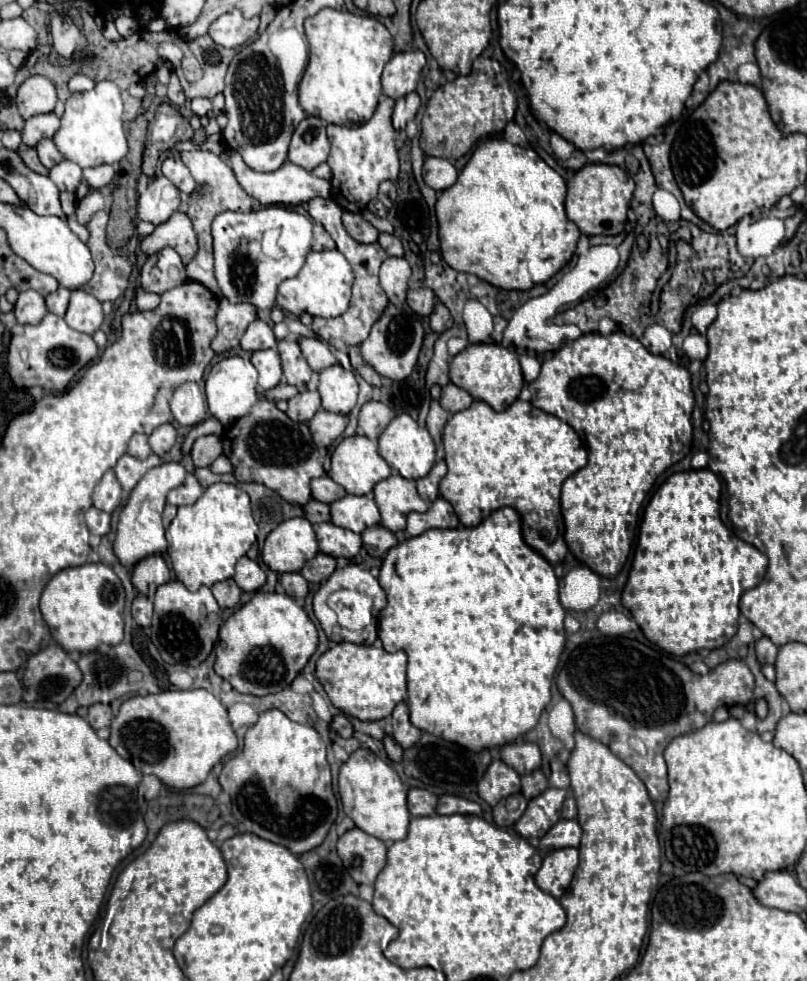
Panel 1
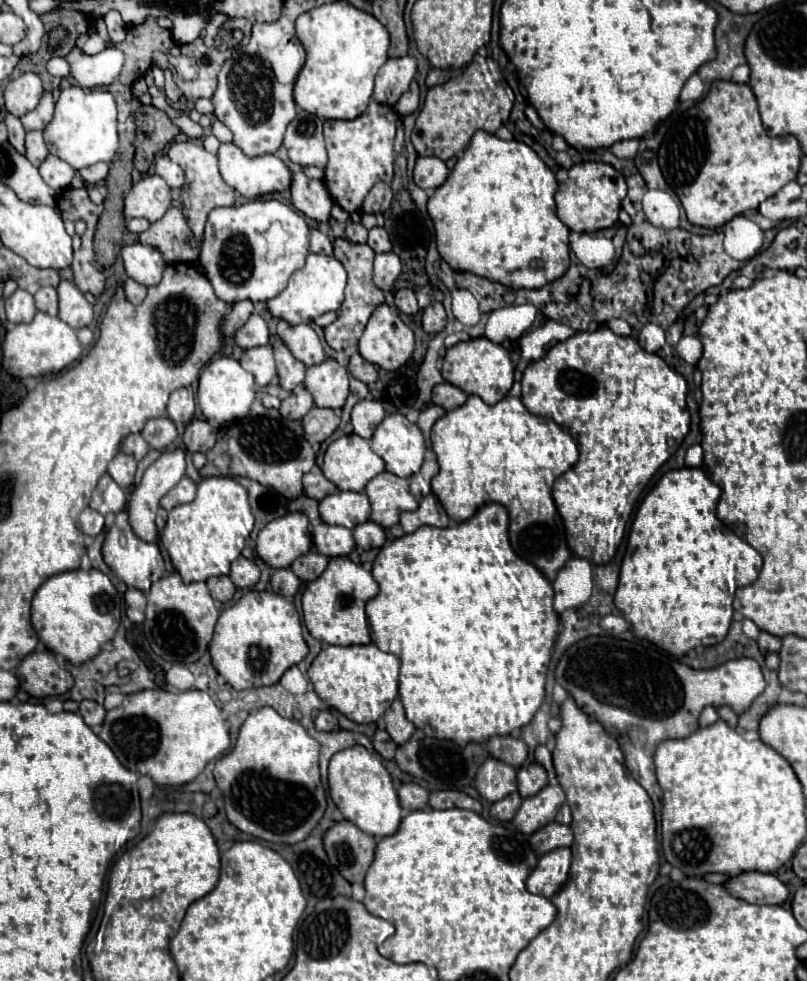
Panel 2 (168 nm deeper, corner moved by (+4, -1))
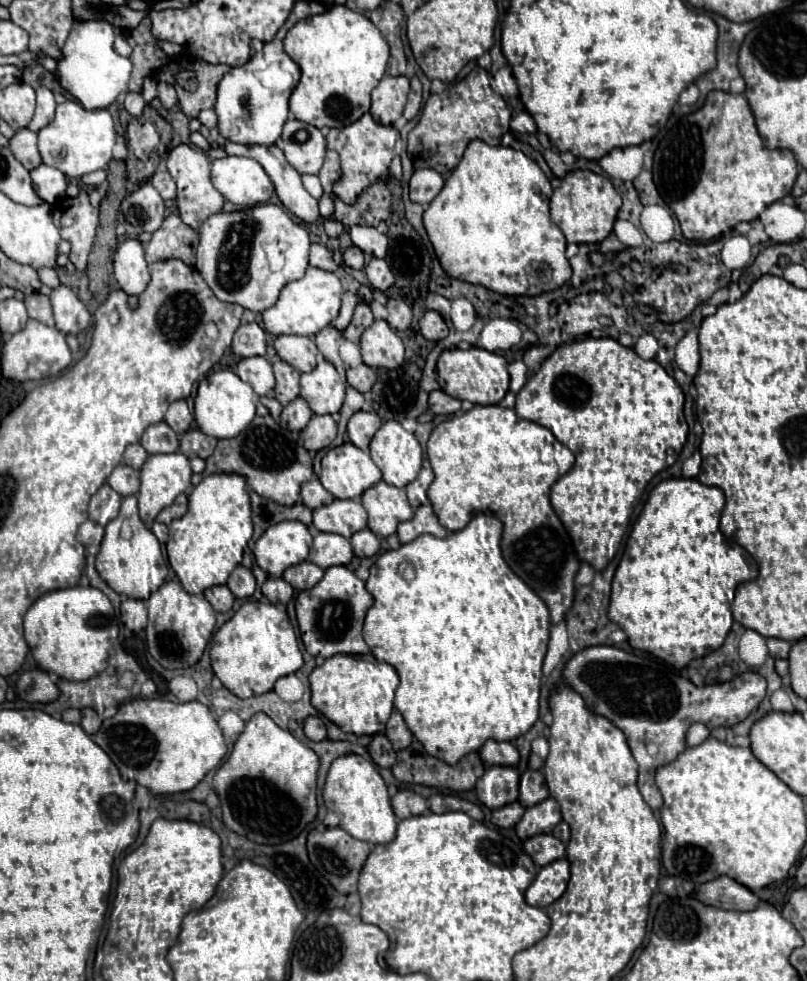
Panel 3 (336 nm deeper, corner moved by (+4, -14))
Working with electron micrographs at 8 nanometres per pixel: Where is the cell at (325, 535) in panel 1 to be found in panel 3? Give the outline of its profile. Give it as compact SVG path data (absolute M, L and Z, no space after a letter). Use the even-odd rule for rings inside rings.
M317 533L313 547L309 551L309 561L321 569L333 565L347 565L353 559L353 549L349 539L335 533Z

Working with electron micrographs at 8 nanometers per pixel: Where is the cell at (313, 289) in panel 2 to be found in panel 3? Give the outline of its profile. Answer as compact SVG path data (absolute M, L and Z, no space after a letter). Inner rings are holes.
M309 267L305 275L297 281L287 283L281 289L281 295L277 303L263 311L263 325L273 335L317 335L321 329L325 329L331 321L337 319L339 305L341 305L341 281L335 277L335 273Z

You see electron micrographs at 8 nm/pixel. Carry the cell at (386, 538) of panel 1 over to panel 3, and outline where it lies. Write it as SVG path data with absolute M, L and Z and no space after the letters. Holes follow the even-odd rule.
M363 529L363 531L357 531L353 537L351 537L351 545L353 545L353 553L357 557L373 557L377 551L379 551L379 539L373 531L369 529Z

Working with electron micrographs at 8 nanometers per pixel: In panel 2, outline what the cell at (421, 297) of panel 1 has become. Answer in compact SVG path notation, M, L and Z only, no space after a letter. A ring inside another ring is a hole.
M403 288L403 290L395 292L395 306L405 314L417 314L421 310L417 296L411 288Z

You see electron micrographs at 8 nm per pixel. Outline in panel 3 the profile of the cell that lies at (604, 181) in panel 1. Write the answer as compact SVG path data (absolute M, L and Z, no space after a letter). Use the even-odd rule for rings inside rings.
M573 169L563 177L561 187L555 189L551 197L551 221L563 231L569 243L599 243L613 231L619 207L621 195L607 177L593 171Z

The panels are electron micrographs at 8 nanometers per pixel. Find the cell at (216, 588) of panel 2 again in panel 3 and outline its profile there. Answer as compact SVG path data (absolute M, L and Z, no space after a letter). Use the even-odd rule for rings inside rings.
M217 585L217 587L209 587L207 591L203 591L205 599L211 603L211 607L219 613L225 613L233 607L235 597L231 595L231 591L225 585Z

